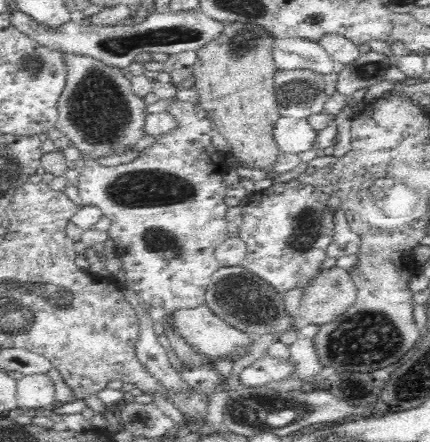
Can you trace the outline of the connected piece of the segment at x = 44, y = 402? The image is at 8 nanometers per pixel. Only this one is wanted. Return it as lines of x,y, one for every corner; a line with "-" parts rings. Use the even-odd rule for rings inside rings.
47,373
16,379
16,404
29,409
51,409
55,401
55,385

